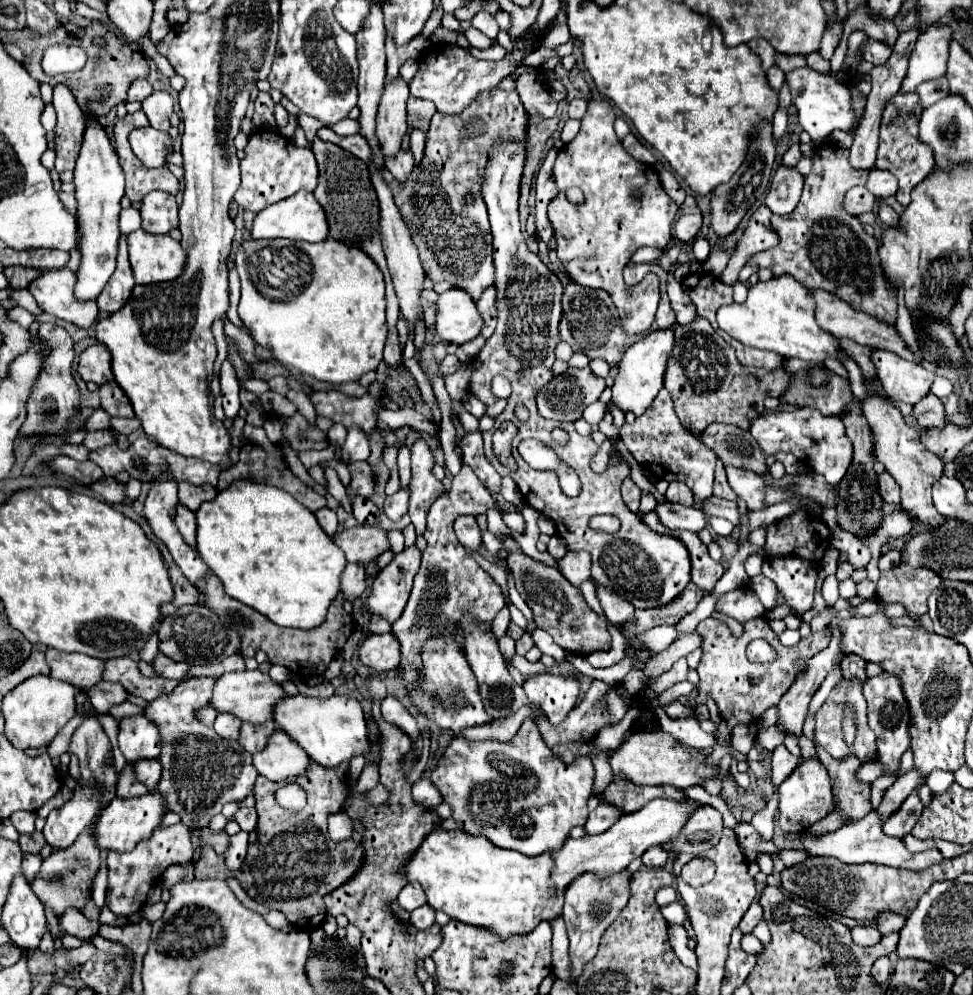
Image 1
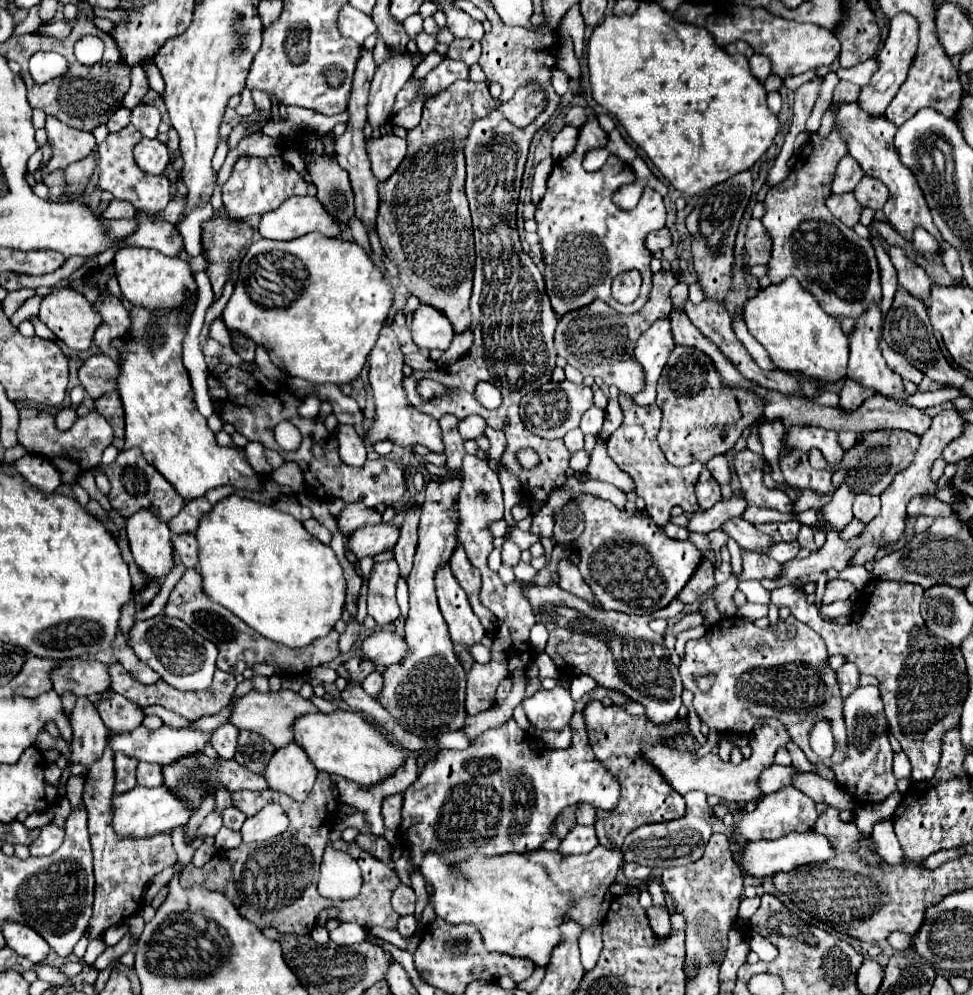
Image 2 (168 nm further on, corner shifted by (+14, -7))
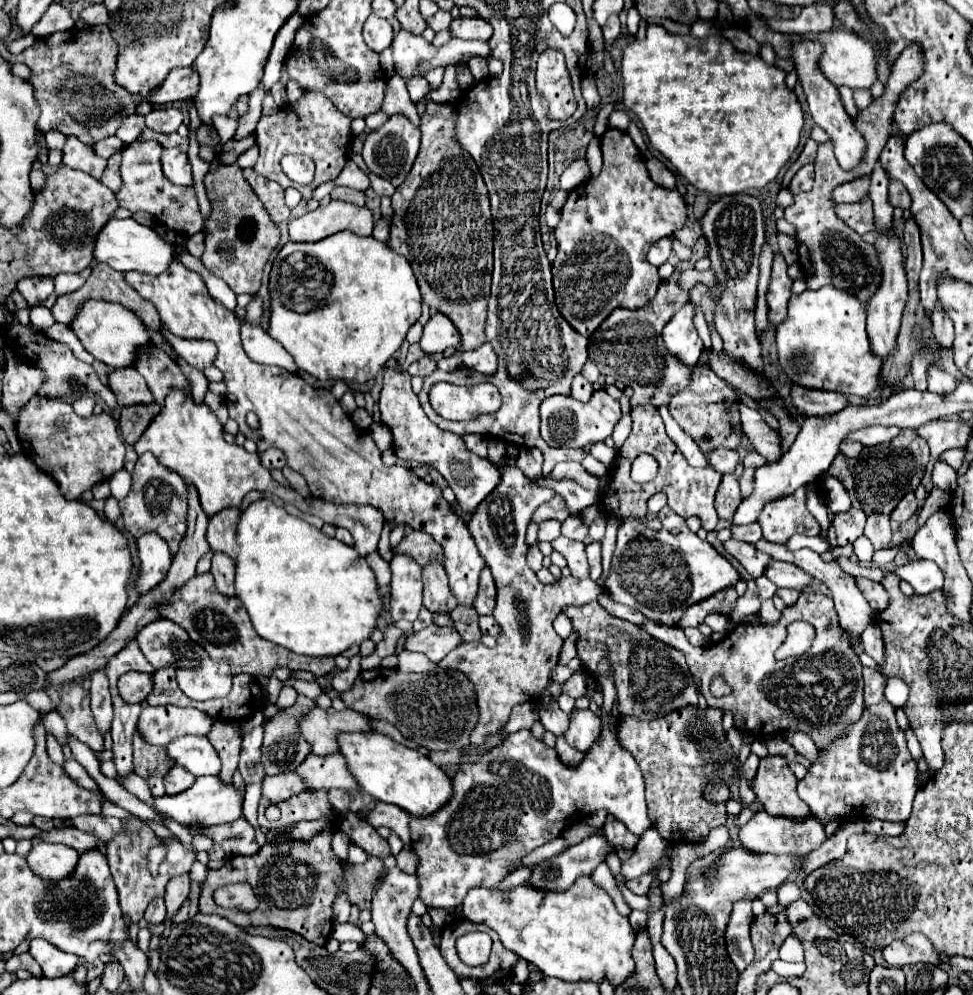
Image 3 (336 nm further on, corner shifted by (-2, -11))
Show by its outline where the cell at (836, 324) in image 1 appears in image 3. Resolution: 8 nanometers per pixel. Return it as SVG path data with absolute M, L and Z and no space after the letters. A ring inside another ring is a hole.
M930 365L928 367L928 391L932 393L948 393L956 387L956 379L948 375L944 369Z

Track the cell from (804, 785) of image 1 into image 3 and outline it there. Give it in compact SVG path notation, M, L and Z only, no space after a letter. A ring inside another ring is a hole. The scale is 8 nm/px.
M758 811L742 829L740 829L740 841L746 849L756 853L776 853L776 855L804 855L812 849L818 849L826 839L824 823L814 817L812 813L804 819L792 819L792 817L770 817L766 811Z

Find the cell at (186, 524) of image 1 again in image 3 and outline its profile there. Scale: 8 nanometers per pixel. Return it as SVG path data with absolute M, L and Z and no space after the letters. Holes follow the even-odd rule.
M214 551L210 573L216 579L218 591L232 597L234 595L234 565L232 565L232 557L228 557L226 553Z

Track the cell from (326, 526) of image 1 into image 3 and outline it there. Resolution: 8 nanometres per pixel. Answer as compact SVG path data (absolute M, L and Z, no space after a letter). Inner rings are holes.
M324 525L324 527L322 527L322 531L324 531L324 533L328 533L330 537L334 537L334 539L338 539L338 541L346 543L346 545L352 545L352 543L354 543L354 541L352 541L352 535L350 535L346 529L342 529L342 527Z

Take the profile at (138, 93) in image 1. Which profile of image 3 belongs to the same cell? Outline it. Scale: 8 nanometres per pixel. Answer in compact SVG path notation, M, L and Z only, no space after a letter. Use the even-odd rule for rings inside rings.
M192 67L172 69L166 75L166 79L156 89L150 91L146 101L150 101L152 105L160 105L160 107L172 101L182 101L186 97L196 95L196 85L198 85L198 77Z

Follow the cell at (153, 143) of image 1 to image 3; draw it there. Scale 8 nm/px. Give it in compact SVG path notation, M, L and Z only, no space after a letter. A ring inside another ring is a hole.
M164 149L162 153L162 171L176 185L192 185L190 161L184 151Z

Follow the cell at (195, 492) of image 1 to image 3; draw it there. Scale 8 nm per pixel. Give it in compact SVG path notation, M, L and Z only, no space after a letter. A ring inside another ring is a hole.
M228 507L208 519L206 541L212 551L222 551L222 553L228 553L230 557L236 557L234 533L236 533L238 517L240 517L240 511L236 507Z

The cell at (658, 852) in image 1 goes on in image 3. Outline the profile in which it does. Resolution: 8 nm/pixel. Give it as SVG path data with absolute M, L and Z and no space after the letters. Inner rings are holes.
M646 873L646 875L640 875L640 877L632 879L632 881L628 881L626 887L628 887L632 893L636 893L636 895L646 895L652 883L654 883L654 877L652 877L650 873Z

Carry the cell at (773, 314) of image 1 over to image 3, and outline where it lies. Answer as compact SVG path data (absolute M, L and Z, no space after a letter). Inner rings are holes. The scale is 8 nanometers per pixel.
M832 285L790 297L788 315L776 325L776 345L778 361L796 385L860 397L870 395L878 387L882 363L870 351L866 309L852 295Z

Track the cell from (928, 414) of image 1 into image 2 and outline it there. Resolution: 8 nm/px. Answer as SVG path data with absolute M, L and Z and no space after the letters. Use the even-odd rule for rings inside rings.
M874 431L874 433L866 433L860 437L860 441L848 449L842 457L842 463L836 465L836 469L832 469L832 473L836 471L846 471L844 483L850 485L852 493L870 493L870 495L880 495L894 479L896 473L904 471L910 463L912 457L916 453L920 445L920 437L912 435L908 431Z

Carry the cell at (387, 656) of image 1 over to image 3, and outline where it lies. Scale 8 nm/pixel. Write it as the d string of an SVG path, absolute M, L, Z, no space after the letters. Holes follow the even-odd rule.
M430 625L428 629L408 635L404 649L426 653L432 663L440 663L460 641L462 639L456 629L440 629L438 625Z

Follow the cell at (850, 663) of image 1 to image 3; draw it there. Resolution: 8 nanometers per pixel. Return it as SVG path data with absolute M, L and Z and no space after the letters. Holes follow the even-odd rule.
M864 667L864 703L866 707L884 701L884 687L886 687L886 679L880 675L880 671Z

